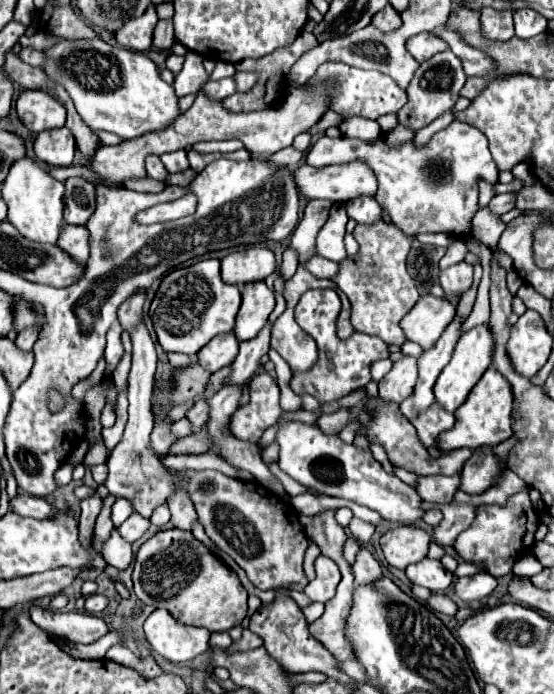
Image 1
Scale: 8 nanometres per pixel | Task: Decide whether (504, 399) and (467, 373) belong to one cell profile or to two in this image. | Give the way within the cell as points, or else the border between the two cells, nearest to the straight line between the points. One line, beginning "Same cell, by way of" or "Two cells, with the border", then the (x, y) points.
Two cells, with the border (454, 414), (464, 402), (467, 402), (472, 388), (476, 386), (478, 380), (482, 378), (484, 372), (491, 365)

